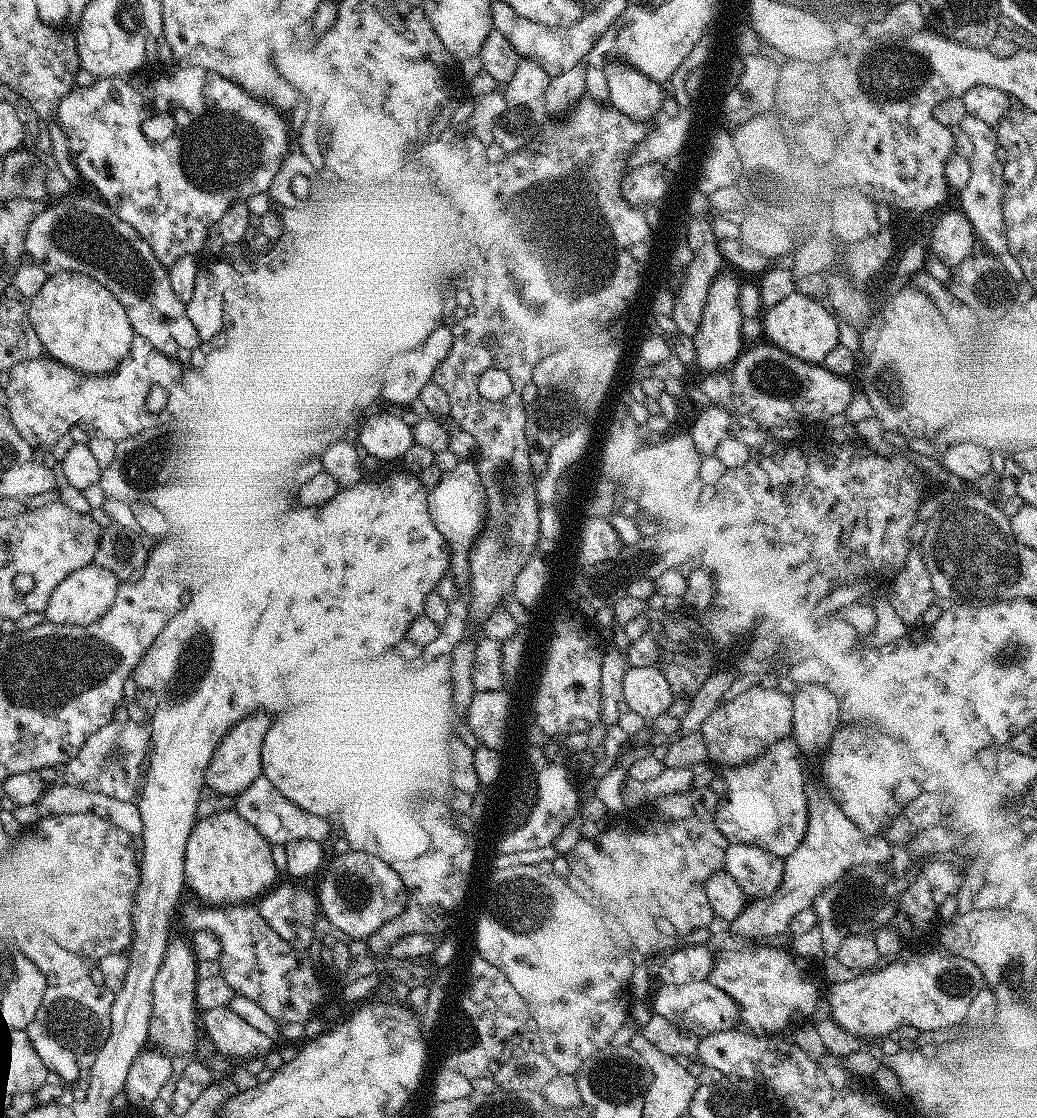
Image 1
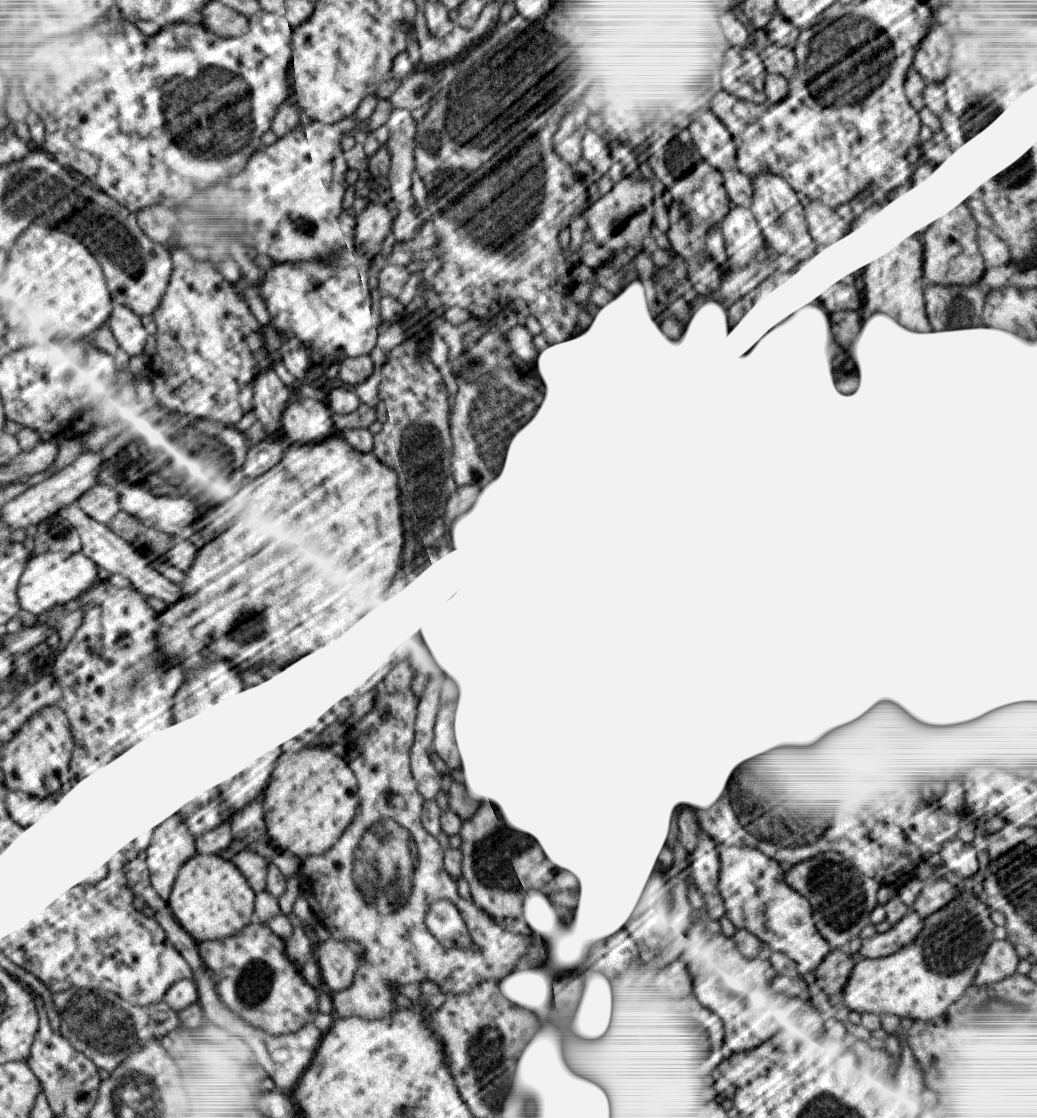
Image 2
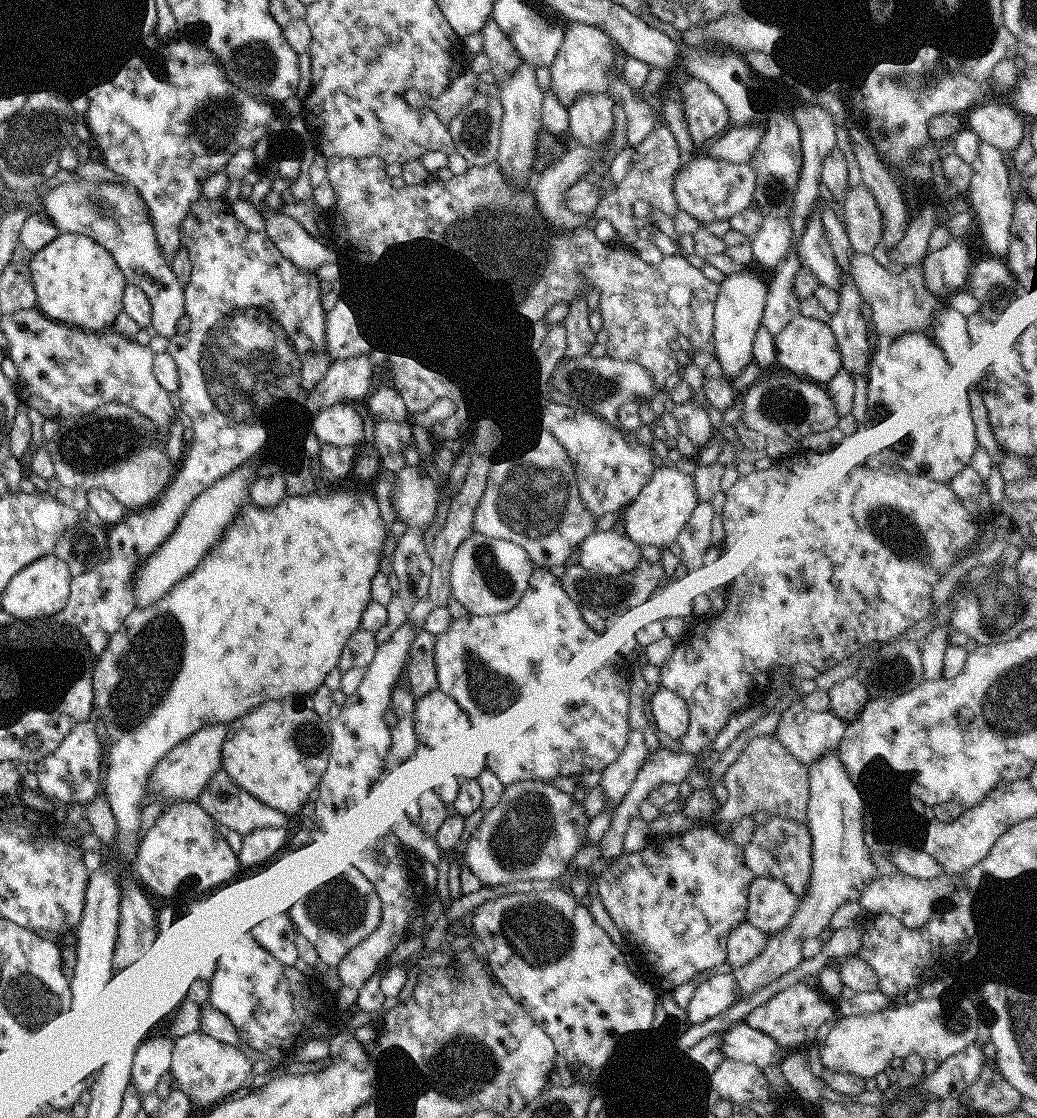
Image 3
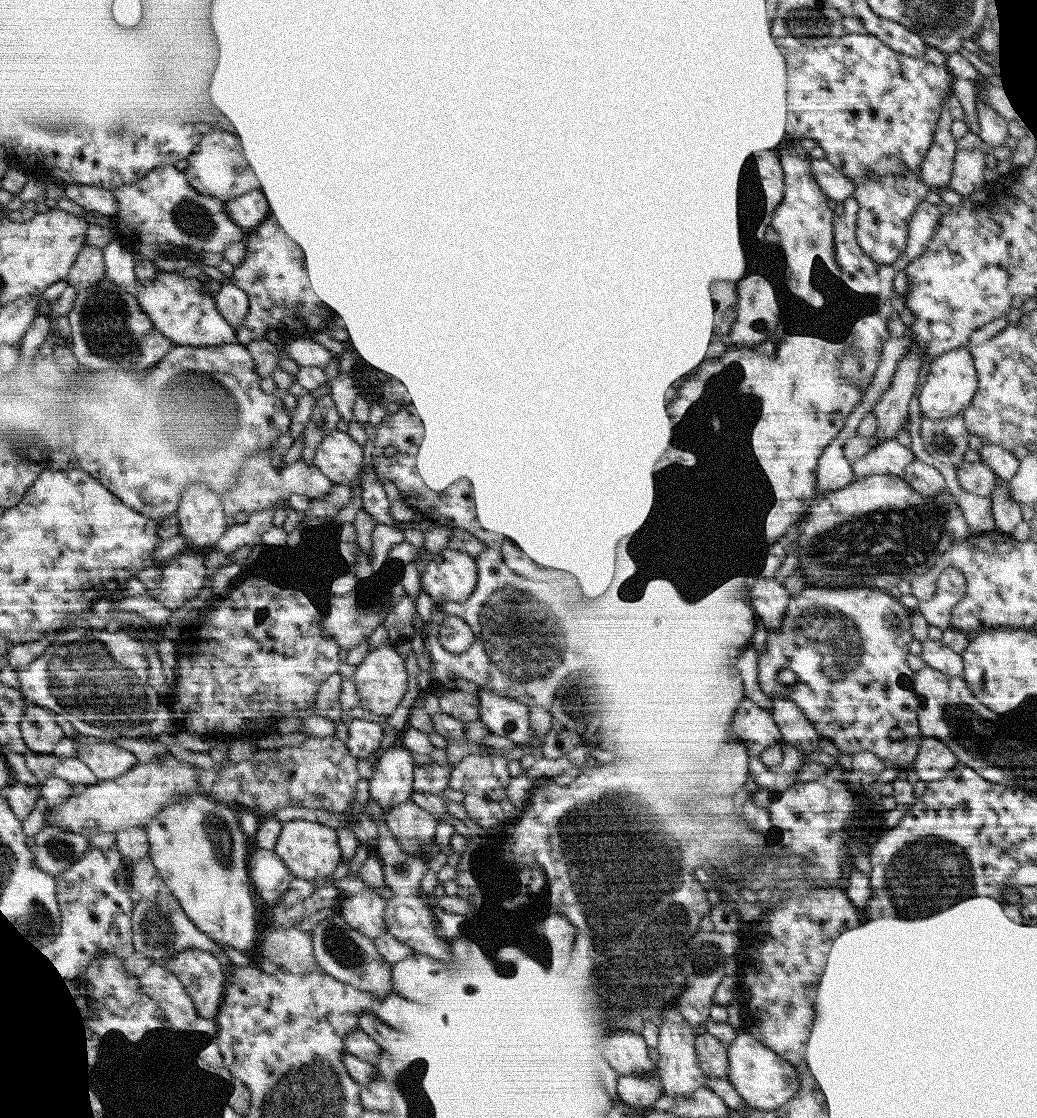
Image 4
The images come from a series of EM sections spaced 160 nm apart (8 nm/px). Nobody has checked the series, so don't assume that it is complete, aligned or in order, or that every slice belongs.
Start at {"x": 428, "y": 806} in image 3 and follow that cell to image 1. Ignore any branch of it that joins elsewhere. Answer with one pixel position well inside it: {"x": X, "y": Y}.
{"x": 464, "y": 779}

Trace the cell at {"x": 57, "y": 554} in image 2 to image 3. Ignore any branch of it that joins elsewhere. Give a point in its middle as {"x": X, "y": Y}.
{"x": 42, "y": 590}

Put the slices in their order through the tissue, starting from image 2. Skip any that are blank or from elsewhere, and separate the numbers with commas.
2, 4, 1, 3

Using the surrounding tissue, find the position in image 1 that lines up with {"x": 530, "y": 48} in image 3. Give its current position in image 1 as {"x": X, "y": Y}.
{"x": 542, "y": 73}

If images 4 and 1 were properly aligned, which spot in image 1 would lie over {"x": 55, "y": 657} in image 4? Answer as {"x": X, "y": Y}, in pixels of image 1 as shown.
{"x": 992, "y": 585}

